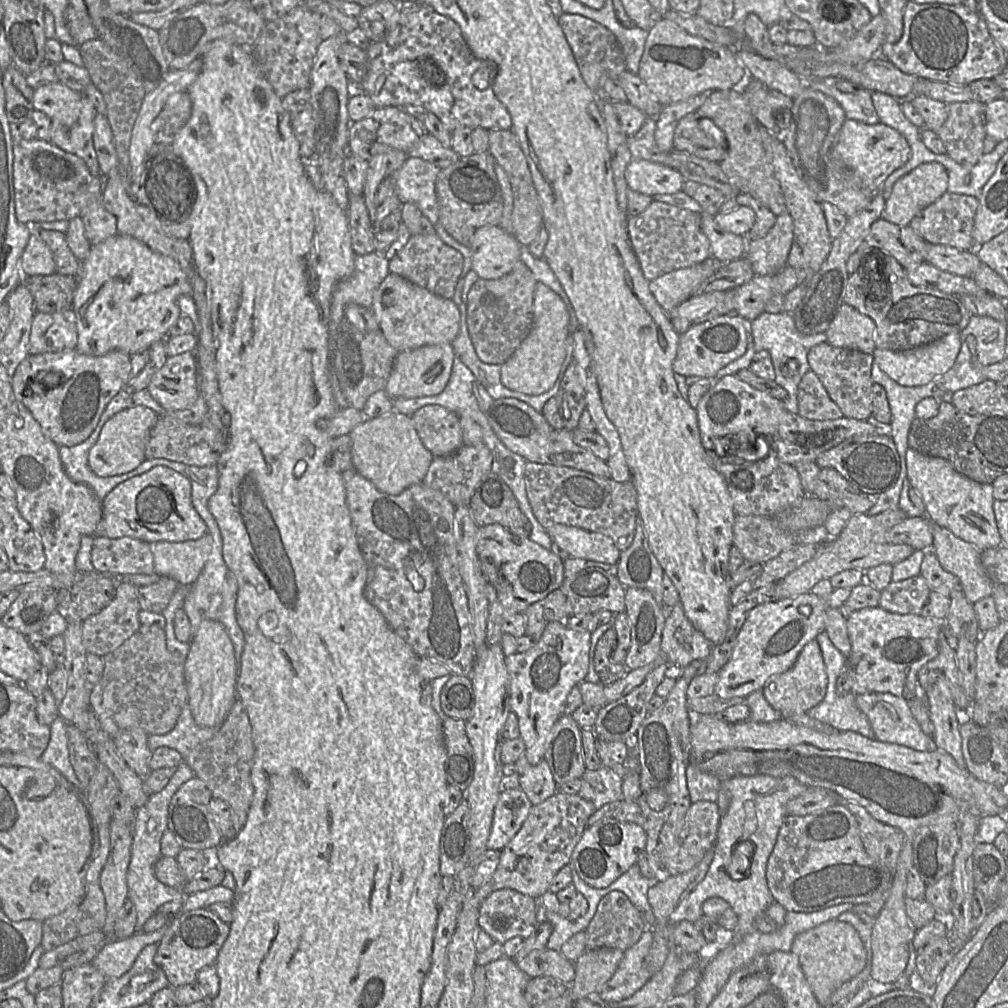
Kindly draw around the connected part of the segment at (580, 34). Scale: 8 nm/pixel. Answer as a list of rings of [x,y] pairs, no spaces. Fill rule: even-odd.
[[[563,13],[558,17],[558,23],[561,26],[565,37],[571,47],[575,61],[579,67],[585,83],[594,92],[602,91],[604,83],[607,79],[618,80],[619,75],[627,70],[626,56],[623,49],[618,42],[616,36],[605,26],[584,16],[567,13]]]

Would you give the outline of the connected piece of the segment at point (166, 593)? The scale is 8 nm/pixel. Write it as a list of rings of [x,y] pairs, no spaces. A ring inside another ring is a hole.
[[[160,576],[154,583],[136,587],[141,610],[161,613],[167,606],[178,585],[174,579]]]

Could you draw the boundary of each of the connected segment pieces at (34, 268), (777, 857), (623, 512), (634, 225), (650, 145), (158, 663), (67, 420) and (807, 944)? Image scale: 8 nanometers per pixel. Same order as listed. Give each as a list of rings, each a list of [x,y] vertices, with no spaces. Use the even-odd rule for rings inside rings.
[[[34,231],[23,251],[20,262],[23,277],[56,273],[54,255],[47,244]]]
[[[836,803],[809,815],[786,816],[767,862],[766,878],[774,901],[786,911],[816,912],[843,903],[859,905],[879,899],[890,891],[893,876],[865,851],[855,816],[845,803]]]
[[[526,461],[525,488],[532,511],[545,529],[564,524],[610,537],[622,552],[632,543],[638,517],[637,491],[632,480],[616,482],[566,466]]]
[[[653,200],[639,215],[628,218],[629,239],[649,282],[711,257],[709,240],[701,230],[701,217],[689,210]]]
[[[647,118],[640,130],[628,137],[628,146],[633,159],[648,160],[668,166],[671,152],[662,152],[655,141],[656,119]]]
[[[140,625],[118,648],[103,657],[101,679],[91,685],[90,704],[102,729],[113,738],[125,729],[140,728],[148,735],[170,732],[187,705],[188,692],[184,678],[186,657],[170,652],[164,628]]]
[[[73,349],[42,354],[28,354],[11,377],[15,397],[40,424],[43,434],[58,446],[75,446],[85,441],[96,428],[109,401],[125,387],[131,370],[131,355],[113,350],[101,356],[89,356]]]
[[[838,919],[798,934],[790,951],[799,958],[804,975],[823,1007],[831,1005],[831,995],[842,984],[857,976],[867,962],[866,950],[858,931],[851,924]]]

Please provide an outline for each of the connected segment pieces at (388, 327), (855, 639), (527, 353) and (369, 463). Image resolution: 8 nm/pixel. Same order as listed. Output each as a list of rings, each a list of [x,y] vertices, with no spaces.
[[[389,273],[376,288],[372,311],[379,329],[399,352],[452,343],[459,332],[460,310],[453,299],[437,296],[395,273]]]
[[[878,606],[852,612],[846,624],[851,652],[845,670],[851,679],[851,691],[856,695],[888,692],[907,701],[913,698],[918,693],[917,673],[938,655],[945,620],[900,615]]]
[[[537,281],[533,300],[533,326],[514,354],[501,365],[501,383],[510,390],[537,396],[550,390],[559,375],[566,355],[569,313],[561,298]]]
[[[396,410],[380,417],[366,418],[349,435],[353,468],[386,494],[397,495],[411,485],[421,483],[434,459],[423,445],[412,417]]]

